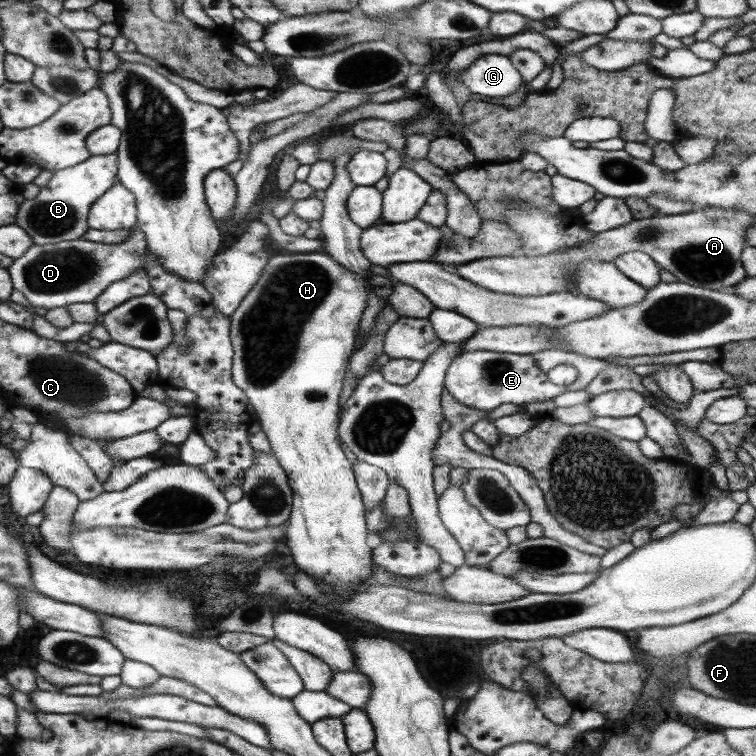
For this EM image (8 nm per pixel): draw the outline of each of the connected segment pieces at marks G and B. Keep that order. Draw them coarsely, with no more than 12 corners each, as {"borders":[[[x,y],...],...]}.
{"borders":[[[486,54],[465,70],[472,94],[514,94],[525,81],[509,56]],[[117,153],[54,172],[15,225],[37,245],[82,238]]]}

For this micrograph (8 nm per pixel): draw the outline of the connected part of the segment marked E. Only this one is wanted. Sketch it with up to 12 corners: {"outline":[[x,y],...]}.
{"outline":[[460,353],[444,384],[488,412],[544,402],[568,390],[531,355]]}

